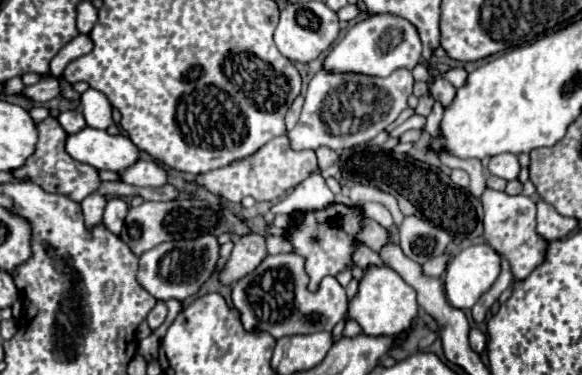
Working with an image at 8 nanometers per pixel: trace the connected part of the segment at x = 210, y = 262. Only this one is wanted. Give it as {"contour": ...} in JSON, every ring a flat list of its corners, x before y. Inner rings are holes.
{"contour":[[211,234,195,240,165,242,151,248,139,258,137,280,157,300,169,300,169,298,185,300,187,296,197,294,201,284,207,282,207,278,211,276,217,264,217,258,219,258,219,244,217,244,217,238]]}

